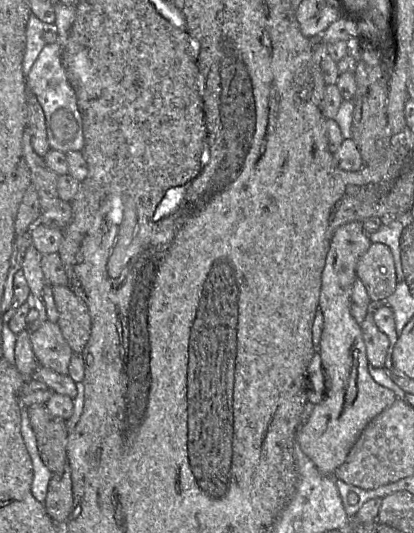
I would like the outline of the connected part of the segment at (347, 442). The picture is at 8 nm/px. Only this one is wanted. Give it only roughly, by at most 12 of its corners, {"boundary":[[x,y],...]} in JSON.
{"boundary":[[362,222],[341,225],[322,271],[324,399],[296,439],[333,476],[397,399],[369,374],[351,315]]}

